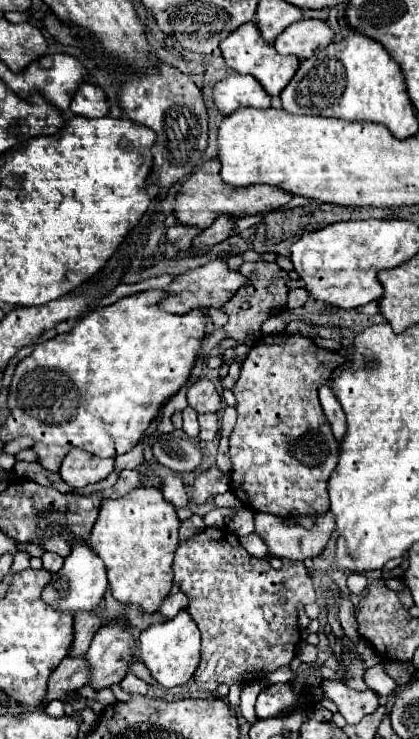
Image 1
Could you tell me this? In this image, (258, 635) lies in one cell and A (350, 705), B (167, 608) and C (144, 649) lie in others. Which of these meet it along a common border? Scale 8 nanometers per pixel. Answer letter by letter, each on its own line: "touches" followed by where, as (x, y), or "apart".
A: apart
B: touches (187, 597)
C: touches (200, 642)

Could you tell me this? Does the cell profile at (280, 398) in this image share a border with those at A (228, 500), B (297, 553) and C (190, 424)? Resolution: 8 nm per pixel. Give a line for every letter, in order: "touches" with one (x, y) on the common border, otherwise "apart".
A: touches (238, 498)
B: touches (270, 513)
C: apart

